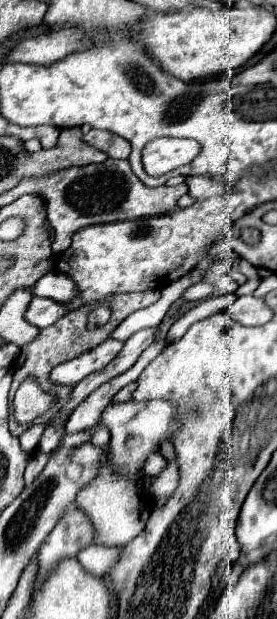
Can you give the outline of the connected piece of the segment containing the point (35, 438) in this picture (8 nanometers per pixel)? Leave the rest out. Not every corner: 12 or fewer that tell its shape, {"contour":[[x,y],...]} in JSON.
{"contour":[[33,424],[19,436],[27,454],[35,454],[43,424]]}

